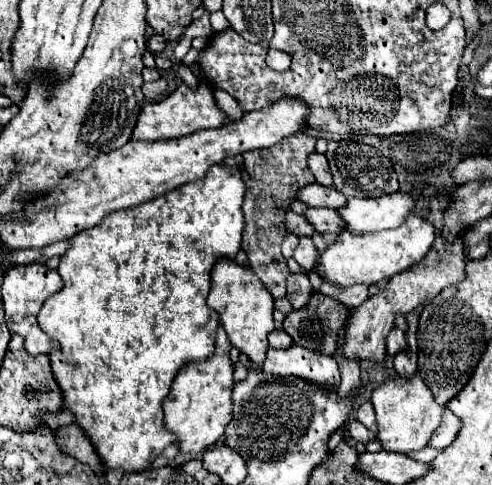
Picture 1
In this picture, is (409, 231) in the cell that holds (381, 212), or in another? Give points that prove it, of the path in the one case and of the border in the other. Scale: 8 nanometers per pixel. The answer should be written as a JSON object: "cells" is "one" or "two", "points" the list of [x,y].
{"cells":"two","points":[[346,230],[354,234],[363,234],[396,229],[402,225],[402,222],[408,220],[410,214],[415,213]]}

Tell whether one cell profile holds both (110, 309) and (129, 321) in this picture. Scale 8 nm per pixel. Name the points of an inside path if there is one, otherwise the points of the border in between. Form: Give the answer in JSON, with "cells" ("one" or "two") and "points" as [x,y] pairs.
{"cells":"one","points":[[118,321]]}

